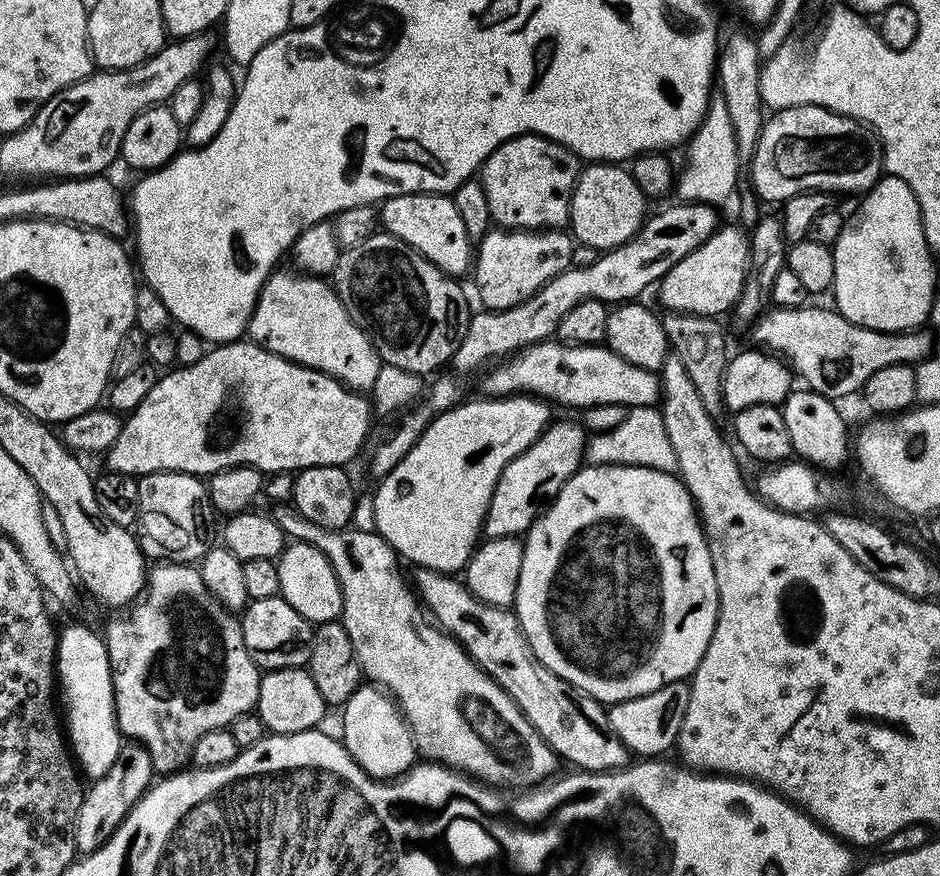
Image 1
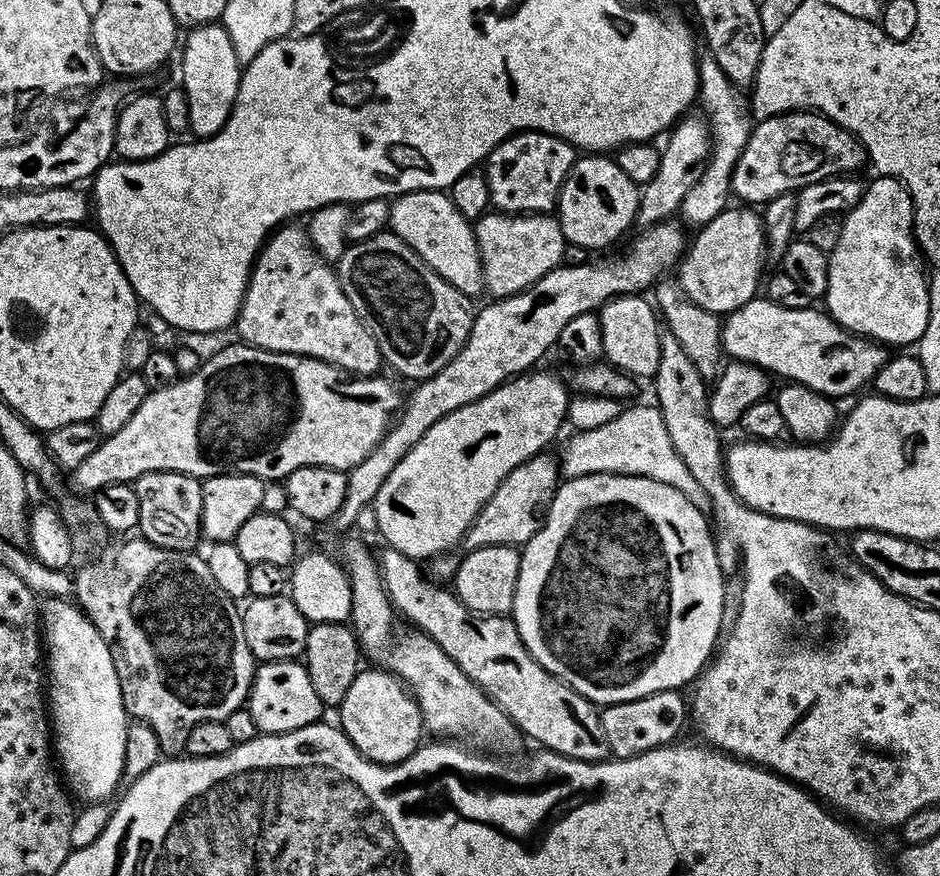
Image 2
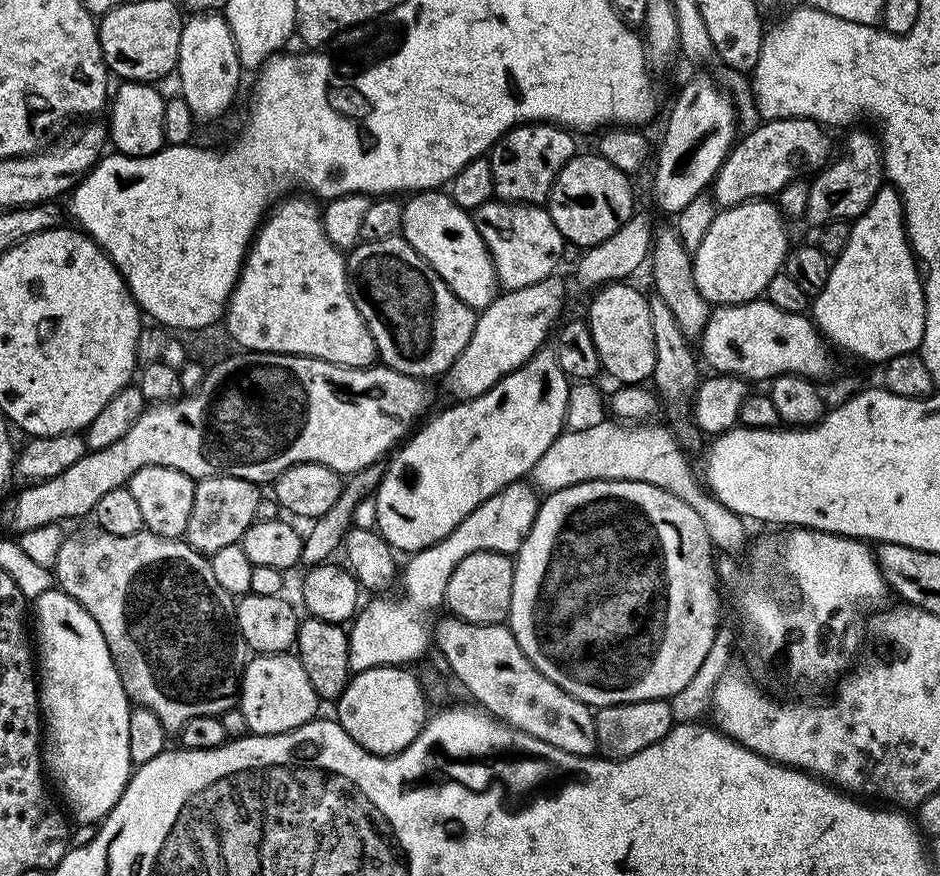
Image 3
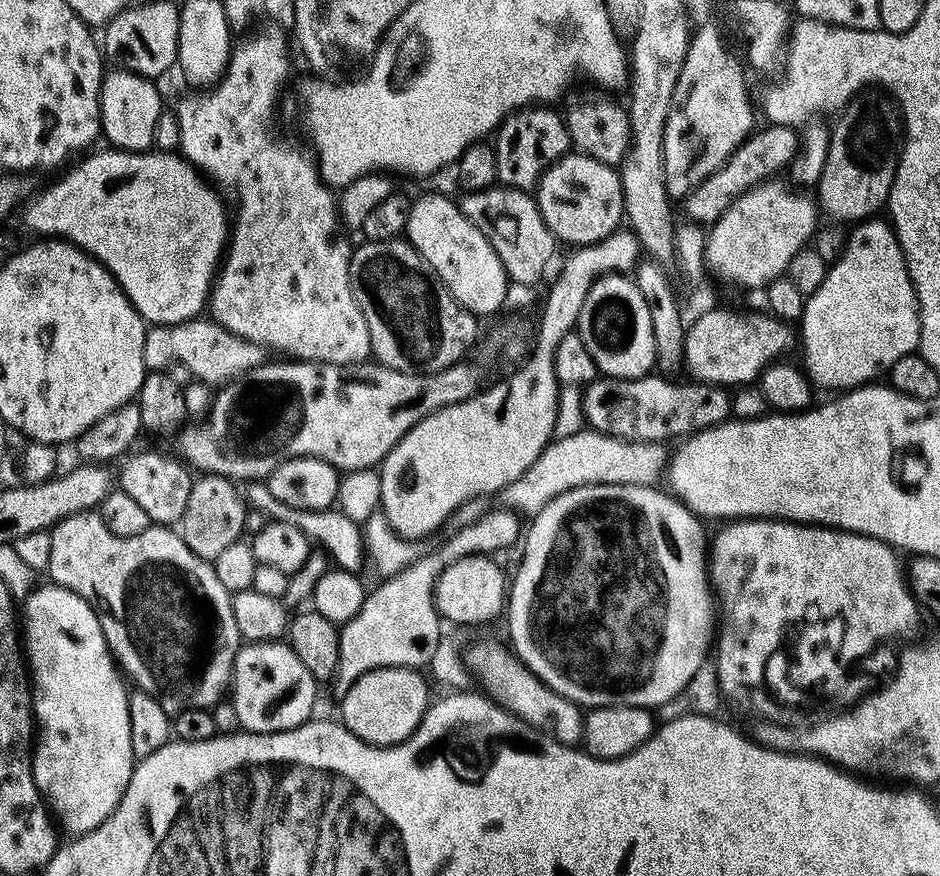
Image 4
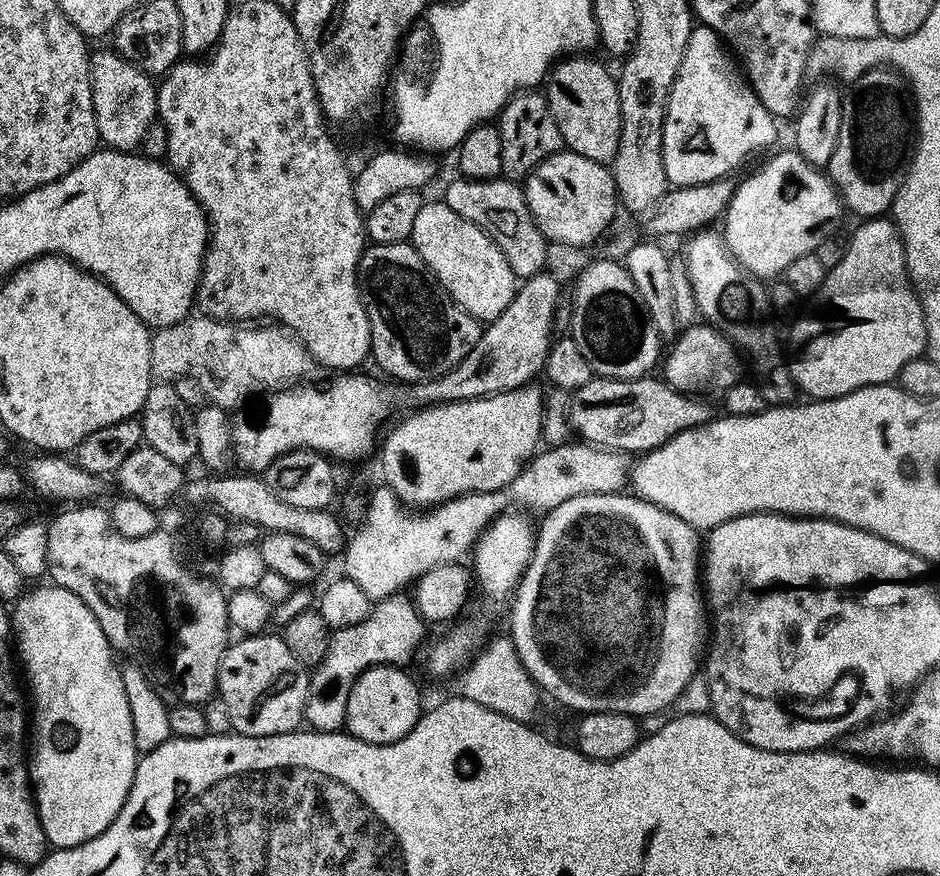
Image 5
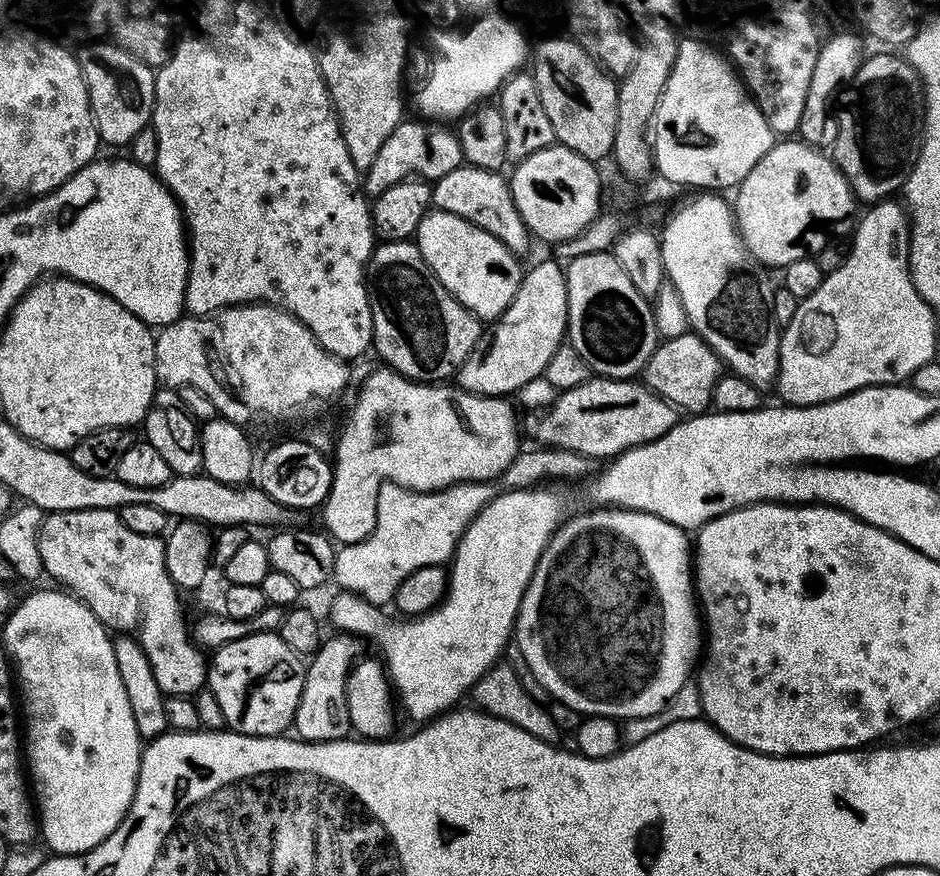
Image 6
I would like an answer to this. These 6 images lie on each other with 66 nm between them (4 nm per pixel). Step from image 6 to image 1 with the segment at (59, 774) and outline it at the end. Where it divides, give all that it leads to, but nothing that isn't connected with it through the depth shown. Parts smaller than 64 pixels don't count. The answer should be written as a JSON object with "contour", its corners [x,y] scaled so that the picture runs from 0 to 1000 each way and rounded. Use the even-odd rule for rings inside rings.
{"contour":[[[77,712],[65,720],[60,737],[62,790],[68,793],[66,817],[72,821],[70,845],[84,880],[95,892],[106,889],[121,874],[130,853],[123,830],[123,803],[119,787],[119,766],[110,729],[89,712]]]}

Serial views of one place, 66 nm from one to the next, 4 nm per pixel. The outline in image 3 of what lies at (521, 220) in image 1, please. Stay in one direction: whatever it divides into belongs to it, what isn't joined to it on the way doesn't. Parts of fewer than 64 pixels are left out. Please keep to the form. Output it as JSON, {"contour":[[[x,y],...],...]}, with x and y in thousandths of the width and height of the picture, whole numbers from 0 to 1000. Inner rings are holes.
{"contour":[[[552,142],[544,146],[532,161],[521,171],[523,193],[526,194],[526,217],[533,228],[541,228],[544,233],[573,233],[578,234],[583,227],[585,217],[602,185],[614,177],[614,156],[605,147],[596,145],[595,142]]]}

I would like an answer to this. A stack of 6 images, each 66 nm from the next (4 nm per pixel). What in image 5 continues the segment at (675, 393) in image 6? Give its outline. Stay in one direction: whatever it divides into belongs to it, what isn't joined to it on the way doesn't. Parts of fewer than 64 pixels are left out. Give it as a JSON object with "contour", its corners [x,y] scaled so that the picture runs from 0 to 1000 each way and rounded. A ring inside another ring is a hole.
{"contour":[[[740,368],[729,373],[714,389],[713,396],[715,398],[712,402],[710,398],[704,411],[704,420],[706,416],[704,433],[717,445],[733,450],[753,450],[749,447],[768,450],[789,432],[789,425],[787,425],[788,403],[783,394],[778,393],[763,374],[752,368]]]}

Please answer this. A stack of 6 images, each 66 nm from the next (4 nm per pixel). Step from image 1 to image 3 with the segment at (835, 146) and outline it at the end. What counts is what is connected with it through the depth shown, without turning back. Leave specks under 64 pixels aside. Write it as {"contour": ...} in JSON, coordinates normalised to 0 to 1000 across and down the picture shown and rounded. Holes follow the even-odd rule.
{"contour":[[[848,132],[805,142],[802,150],[788,154],[780,163],[774,179],[762,195],[762,204],[755,215],[761,232],[780,237],[782,233],[793,233],[795,228],[821,226],[841,205],[871,196],[887,178],[885,160],[876,150],[880,151],[869,138]]]}

